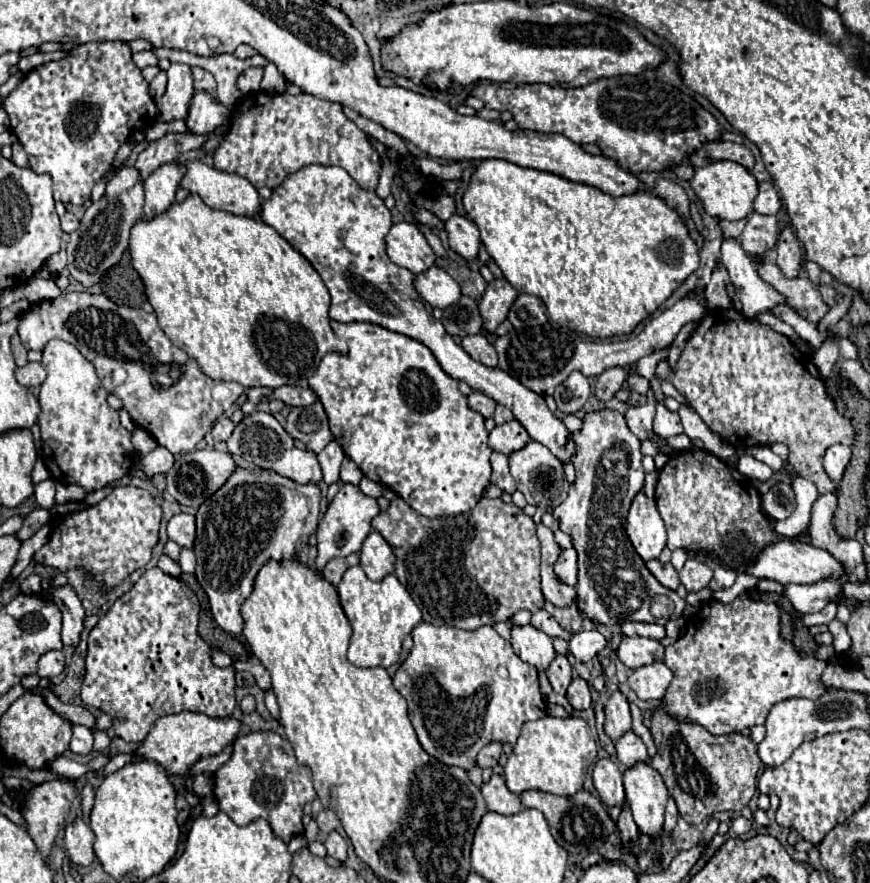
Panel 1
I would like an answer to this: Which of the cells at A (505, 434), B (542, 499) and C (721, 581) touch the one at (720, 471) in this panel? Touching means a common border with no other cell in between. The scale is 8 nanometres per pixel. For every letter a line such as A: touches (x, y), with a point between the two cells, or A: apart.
A: apart
B: apart
C: touches (723, 566)

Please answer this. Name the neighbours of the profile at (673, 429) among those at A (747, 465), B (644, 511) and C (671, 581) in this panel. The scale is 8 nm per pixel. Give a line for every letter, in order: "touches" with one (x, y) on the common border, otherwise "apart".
A: apart
B: apart
C: apart

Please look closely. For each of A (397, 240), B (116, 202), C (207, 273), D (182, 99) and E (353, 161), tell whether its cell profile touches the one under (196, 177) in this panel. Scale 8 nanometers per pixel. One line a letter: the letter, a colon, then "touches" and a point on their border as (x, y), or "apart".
A: apart
B: apart
C: touches (221, 209)
D: apart
E: touches (237, 175)

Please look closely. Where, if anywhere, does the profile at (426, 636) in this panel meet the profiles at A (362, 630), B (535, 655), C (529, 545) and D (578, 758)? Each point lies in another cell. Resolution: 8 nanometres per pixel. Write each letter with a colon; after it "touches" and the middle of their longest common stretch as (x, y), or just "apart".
A: touches (415, 626)
B: touches (522, 659)
C: touches (456, 627)
D: touches (525, 723)

